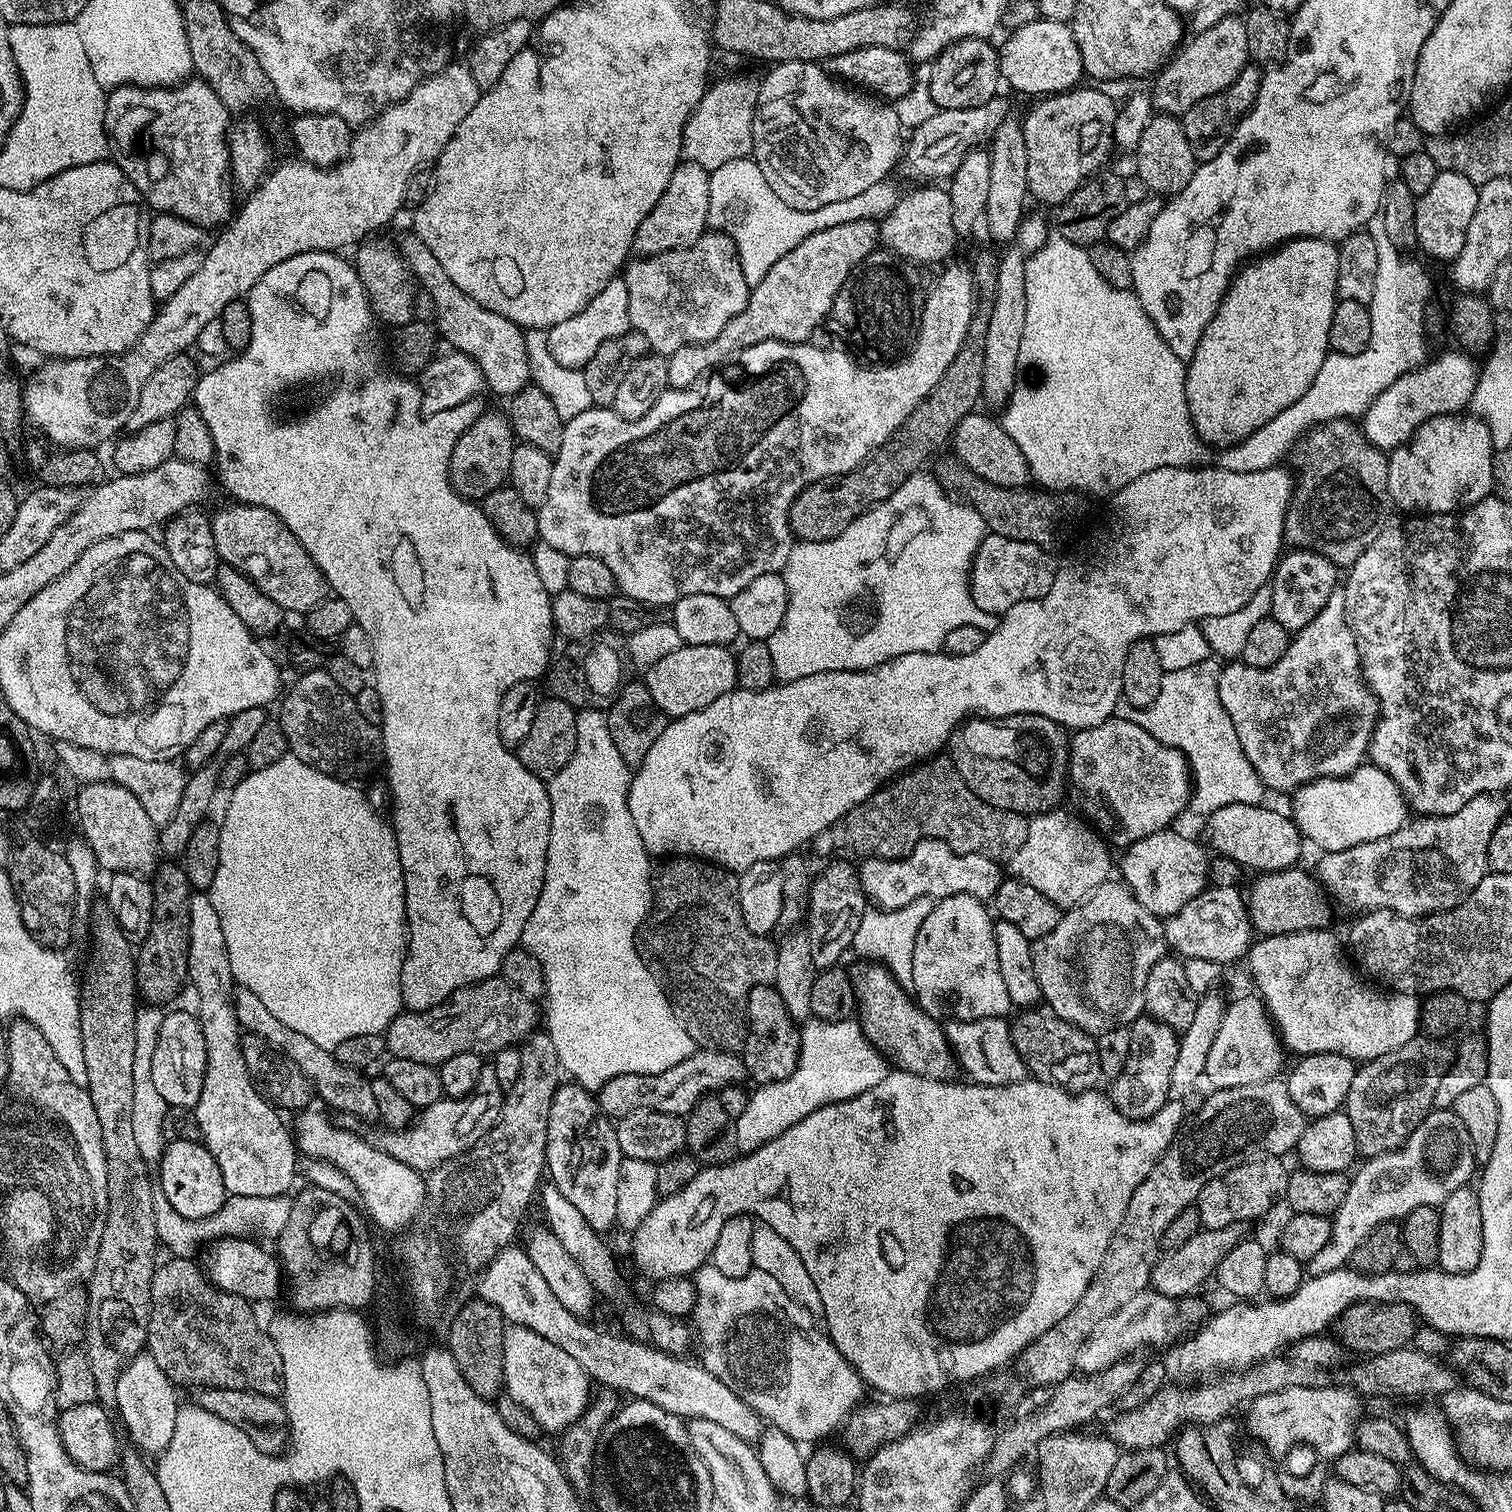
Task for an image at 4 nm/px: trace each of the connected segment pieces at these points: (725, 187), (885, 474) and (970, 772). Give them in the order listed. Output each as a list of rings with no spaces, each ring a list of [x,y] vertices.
[[[752,158],[718,166],[718,170],[708,174],[708,181],[708,228],[726,233],[735,242],[742,274],[750,286],[762,282],[762,278],[766,278],[766,270],[770,270],[782,254],[790,254],[802,238],[818,234],[818,230],[826,230],[830,226],[842,226],[844,222],[879,221],[894,210],[898,199],[898,191],[892,182],[885,182],[870,186],[870,190],[862,190],[862,194],[854,198],[846,198],[846,202],[830,202],[830,206],[822,206],[818,210],[798,210],[782,202],[782,198],[770,190],[770,182],[766,182],[762,170]]]
[[[980,252],[970,267],[974,286],[976,287],[976,305],[970,318],[970,330],[966,330],[966,338],[962,342],[962,350],[958,350],[954,362],[950,362],[946,374],[938,378],[938,386],[926,394],[926,398],[906,418],[906,422],[893,434],[886,443],[877,448],[860,467],[848,472],[845,476],[834,476],[827,480],[819,480],[808,484],[794,498],[790,510],[789,522],[792,534],[797,541],[822,542],[842,534],[850,522],[867,512],[873,504],[880,504],[906,478],[917,475],[928,459],[937,455],[940,447],[947,445],[952,438],[952,431],[966,418],[966,414],[977,411],[982,400],[982,362],[986,354],[986,326],[990,322],[990,313],[994,310],[994,294],[998,286],[998,266],[1000,256],[992,252]]]
[[[1023,712],[1013,716],[969,719],[959,731],[948,737],[946,752],[960,777],[974,794],[978,794],[978,798],[982,798],[982,802],[1028,818],[1037,812],[1051,812],[1061,807],[1060,799],[1065,799],[1068,787],[1069,743],[1069,729],[1042,714]]]

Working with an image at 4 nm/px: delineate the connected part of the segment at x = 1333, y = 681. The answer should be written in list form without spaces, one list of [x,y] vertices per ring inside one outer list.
[[[1337,590],[1330,594],[1330,602],[1326,602],[1326,606],[1322,606],[1322,610],[1318,610],[1318,618],[1314,618],[1314,622],[1310,622],[1310,626],[1306,626],[1301,632],[1292,636],[1286,654],[1282,654],[1282,658],[1278,658],[1278,662],[1274,662],[1274,666],[1255,668],[1243,662],[1225,663],[1220,669],[1220,677],[1218,678],[1218,698],[1238,734],[1238,742],[1242,742],[1242,750],[1246,754],[1246,758],[1260,776],[1260,781],[1264,783],[1265,789],[1272,791],[1273,788],[1276,792],[1292,794],[1295,793],[1296,789],[1312,780],[1321,780],[1327,776],[1352,775],[1354,769],[1365,763],[1368,756],[1368,747],[1376,729],[1376,722],[1380,718],[1380,704],[1376,701],[1374,693],[1368,688],[1368,683],[1364,680],[1364,675],[1360,669],[1360,655],[1352,627],[1348,625],[1343,591]]]

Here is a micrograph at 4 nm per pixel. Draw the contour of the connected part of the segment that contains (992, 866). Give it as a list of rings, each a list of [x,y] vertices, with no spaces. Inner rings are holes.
[[[920,840],[918,846],[901,860],[864,858],[859,861],[858,875],[865,897],[877,908],[901,908],[923,896],[935,902],[954,894],[970,894],[985,902],[996,895],[998,886],[1005,880],[1001,865],[982,854],[955,852],[941,840]]]

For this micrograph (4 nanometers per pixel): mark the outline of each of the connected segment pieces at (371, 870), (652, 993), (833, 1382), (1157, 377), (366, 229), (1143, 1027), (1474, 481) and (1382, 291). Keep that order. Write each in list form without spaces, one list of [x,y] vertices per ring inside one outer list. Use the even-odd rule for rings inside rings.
[[[291,754],[278,758],[278,762],[270,762],[270,766],[249,771],[244,780],[231,789],[232,797],[228,800],[224,820],[219,821],[218,874],[214,874],[210,889],[214,909],[222,922],[235,983],[251,990],[266,1005],[266,1010],[270,1010],[270,1014],[274,1014],[283,1025],[298,1030],[315,1045],[331,1050],[335,1050],[338,1042],[346,1042],[346,1038],[358,1038],[358,1034],[387,1032],[390,1022],[394,1022],[404,1008],[402,966],[408,953],[408,919],[398,842],[391,823],[385,817],[384,820],[380,817],[381,813],[373,808],[367,795],[356,787],[355,783],[327,776],[306,766],[306,762]]]
[[[580,710],[576,714],[576,745],[570,762],[554,778],[547,781],[550,794],[550,838],[546,850],[546,870],[542,882],[542,894],[538,894],[538,902],[534,906],[534,914],[526,922],[520,935],[520,944],[525,952],[529,952],[539,962],[544,971],[544,994],[542,1004],[548,1007],[548,1024],[546,1031],[554,1038],[554,1047],[558,1050],[561,1069],[568,1072],[573,1081],[581,1086],[596,1086],[605,1079],[606,1074],[617,1072],[661,1072],[670,1070],[670,1066],[678,1066],[682,1058],[694,1051],[692,1039],[685,1035],[683,1026],[676,1020],[670,1010],[668,997],[662,994],[659,980],[651,971],[646,970],[644,957],[638,954],[638,926],[643,925],[646,910],[651,909],[653,898],[654,864],[650,853],[644,849],[642,838],[638,834],[638,826],[634,826],[634,818],[628,805],[628,787],[632,784],[633,773],[630,765],[618,754],[618,746],[614,746],[614,738],[610,738],[608,717],[600,710]]]
[[[709,1262],[695,1272],[694,1279],[696,1281],[696,1305],[692,1311],[691,1319],[694,1321],[695,1335],[698,1337],[698,1348],[700,1344],[701,1357],[699,1356],[699,1359],[706,1371],[714,1374],[714,1378],[718,1378],[718,1382],[724,1382],[730,1390],[734,1390],[734,1394],[738,1394],[738,1398],[742,1398],[742,1402],[746,1402],[746,1406],[750,1406],[759,1414],[761,1421],[767,1422],[771,1427],[788,1435],[792,1440],[806,1446],[811,1440],[823,1441],[823,1436],[830,1435],[836,1427],[837,1431],[848,1417],[860,1407],[865,1399],[864,1392],[866,1393],[864,1380],[856,1372],[856,1368],[850,1366],[850,1362],[846,1362],[846,1358],[842,1358],[838,1346],[834,1346],[834,1342],[829,1338],[827,1331],[820,1326],[812,1328],[814,1316],[798,1302],[794,1302],[792,1298],[788,1297],[782,1290],[781,1283],[773,1275],[753,1270],[746,1273],[742,1278],[726,1278],[726,1274],[722,1274],[722,1270],[718,1270]]]
[[[1058,234],[1049,235],[1048,240],[1026,262],[1026,326],[1022,329],[1022,346],[1018,346],[1018,366],[1022,375],[1016,381],[1010,403],[1003,409],[1002,423],[1006,434],[1022,450],[1033,477],[1056,476],[1055,487],[1060,490],[1075,490],[1081,494],[1093,492],[1096,496],[1107,497],[1117,492],[1126,482],[1134,482],[1138,474],[1146,474],[1150,468],[1160,464],[1177,464],[1181,460],[1195,465],[1199,456],[1210,452],[1196,434],[1196,427],[1190,418],[1190,406],[1186,402],[1185,361],[1174,354],[1171,344],[1164,335],[1152,325],[1152,319],[1142,310],[1142,302],[1138,302],[1136,293],[1131,288],[1112,288],[1100,274],[1094,270],[1094,262],[1090,262],[1088,248],[1070,242]]]
[[[449,62],[442,71],[435,72],[421,82],[409,96],[391,104],[375,120],[369,120],[363,125],[353,135],[348,156],[342,163],[317,166],[299,158],[291,158],[285,164],[277,163],[259,187],[247,195],[244,206],[241,210],[239,207],[222,230],[225,231],[213,239],[202,266],[198,266],[197,272],[185,284],[178,286],[169,300],[159,305],[150,326],[140,335],[133,348],[120,352],[117,356],[87,356],[69,360],[52,358],[44,362],[36,374],[29,378],[28,384],[26,380],[22,393],[27,423],[32,423],[41,432],[37,433],[57,449],[99,449],[99,444],[106,443],[120,427],[123,429],[127,425],[130,414],[134,414],[134,406],[138,406],[138,398],[142,394],[142,386],[146,386],[146,378],[150,378],[154,370],[162,366],[162,362],[187,353],[195,345],[203,327],[209,322],[219,320],[222,310],[226,310],[230,302],[247,297],[248,291],[255,286],[258,278],[262,278],[262,274],[266,274],[266,270],[298,254],[336,252],[348,247],[351,249],[365,238],[371,237],[375,228],[390,223],[392,215],[399,208],[405,207],[404,195],[410,178],[415,172],[435,165],[446,142],[450,142],[453,130],[459,126],[462,118],[466,118],[466,114],[470,114],[470,110],[474,110],[481,95],[482,90],[478,82],[474,82],[474,74],[470,74],[467,63]]]
[[[1142,1015],[1130,1025],[1129,1057],[1126,1058],[1125,1068],[1111,1081],[1112,1092],[1110,1099],[1126,1118],[1137,1122],[1146,1122],[1162,1106],[1167,1104],[1170,1097],[1170,1074],[1174,1061],[1178,1059],[1180,1037],[1170,1026],[1158,1022],[1150,1015]]]
[[[1475,414],[1431,416],[1411,441],[1391,449],[1388,456],[1388,489],[1393,505],[1405,513],[1459,513],[1493,495],[1490,430]]]
[[[1377,214],[1370,218],[1366,226],[1366,231],[1370,238],[1374,238],[1374,246],[1378,250],[1378,274],[1374,274],[1374,298],[1368,303],[1370,310],[1370,322],[1372,323],[1372,333],[1370,334],[1370,346],[1362,350],[1362,354],[1357,356],[1347,356],[1329,351],[1328,356],[1322,362],[1322,370],[1318,370],[1318,378],[1294,402],[1294,406],[1286,406],[1282,414],[1270,418],[1266,426],[1254,430],[1250,438],[1242,442],[1233,444],[1231,448],[1223,449],[1219,453],[1219,467],[1229,468],[1235,472],[1253,472],[1254,470],[1266,470],[1275,468],[1281,463],[1284,455],[1291,453],[1296,445],[1300,443],[1301,436],[1305,436],[1308,431],[1315,428],[1317,424],[1329,424],[1331,420],[1342,420],[1345,418],[1360,418],[1368,411],[1368,407],[1402,374],[1413,372],[1415,368],[1421,367],[1425,363],[1424,356],[1424,311],[1428,308],[1428,299],[1432,296],[1432,280],[1428,277],[1428,272],[1416,260],[1407,260],[1405,253],[1394,242],[1390,242],[1390,234],[1386,234],[1386,218],[1382,214]]]

